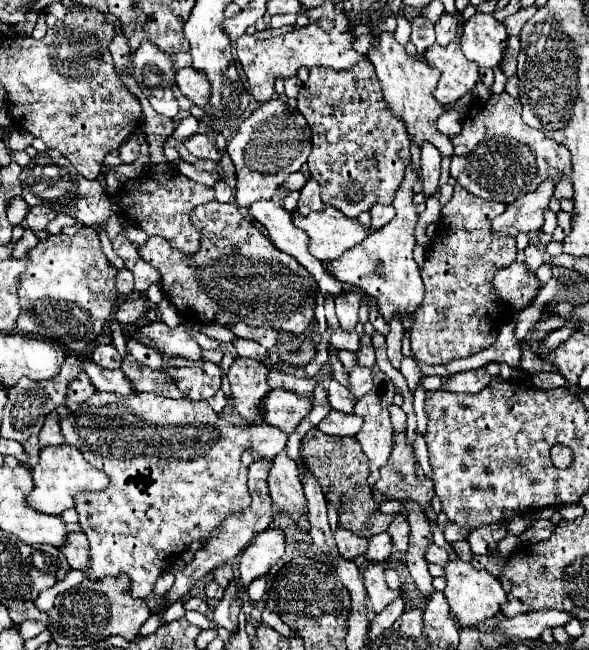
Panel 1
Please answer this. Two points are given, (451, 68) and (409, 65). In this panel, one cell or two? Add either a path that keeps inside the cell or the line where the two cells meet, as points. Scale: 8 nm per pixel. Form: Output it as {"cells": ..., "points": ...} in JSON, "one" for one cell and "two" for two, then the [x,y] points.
{"cells":"two","points":[[423,54],[425,61],[433,64],[433,67],[436,67],[437,71],[441,72],[440,81],[434,96],[444,106]]}

